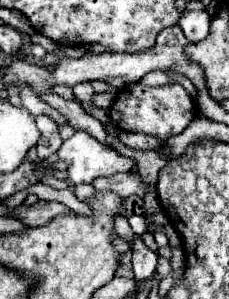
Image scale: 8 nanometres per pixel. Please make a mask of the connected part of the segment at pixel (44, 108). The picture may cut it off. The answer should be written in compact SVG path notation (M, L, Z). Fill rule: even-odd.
M20 88L20 100L22 100L22 106L28 108L28 112L32 112L34 116L48 114L56 120L56 124L66 124L66 120L54 108L50 108L46 102L42 102L30 88Z

